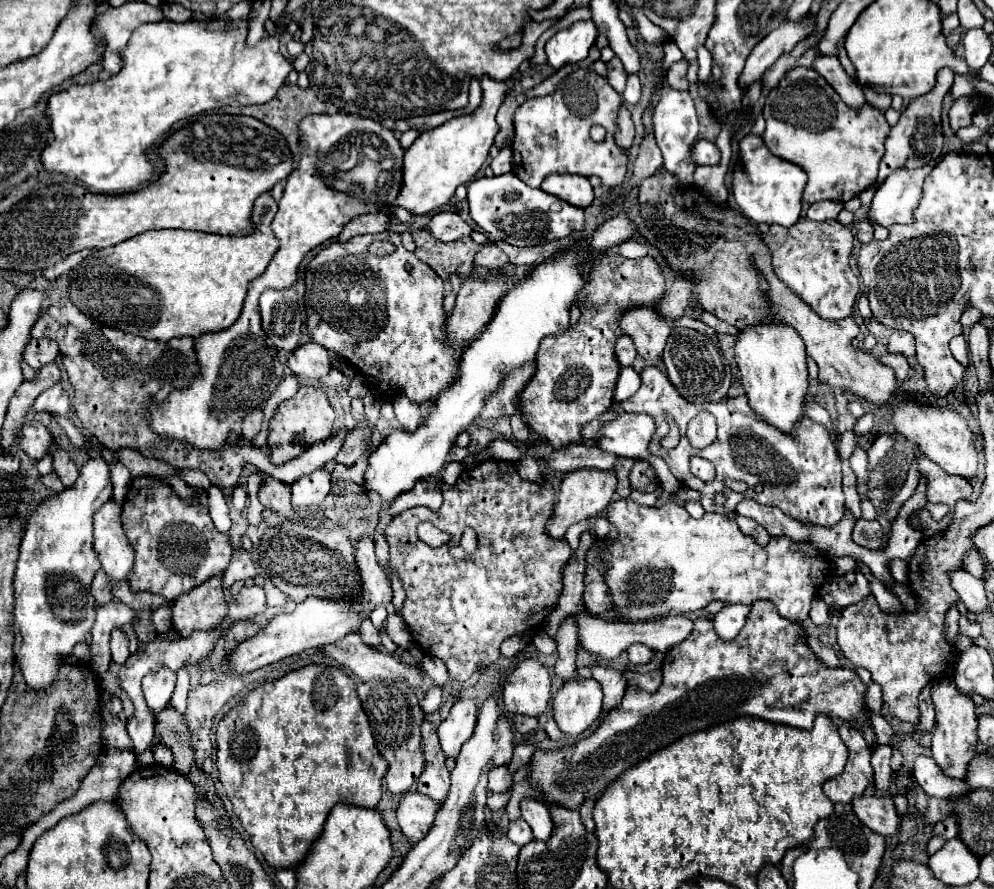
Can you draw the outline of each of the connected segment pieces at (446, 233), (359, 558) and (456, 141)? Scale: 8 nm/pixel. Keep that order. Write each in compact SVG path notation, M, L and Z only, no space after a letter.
M438 212L430 218L430 222L426 224L428 232L442 242L452 242L458 240L460 236L470 236L472 226L468 222L464 222L460 218L460 214L456 212Z
M364 534L358 538L356 542L356 566L360 570L360 586L362 586L362 594L360 596L350 596L350 598L342 598L342 600L326 600L326 598L306 598L304 602L300 602L296 606L296 610L292 614L280 614L276 616L256 638L252 640L246 640L246 642L240 642L240 646L232 652L230 656L230 664L234 668L234 674L246 674L246 672L254 672L258 668L264 668L268 664L274 664L286 656L294 656L294 654L300 654L304 650L312 650L312 648L320 648L320 646L326 646L326 644L332 644L332 642L338 642L342 640L344 636L352 634L352 632L360 632L360 624L370 618L372 610L378 608L378 606L386 606L390 600L392 600L392 588L390 588L390 582L386 578L386 574L382 572L382 568L378 566L376 562L376 556L374 556L374 542L372 542L372 536Z
M482 76L482 102L480 106L466 116L452 118L438 128L422 132L416 142L404 154L404 184L402 192L392 202L392 206L402 206L412 214L434 214L438 212L454 194L460 184L468 184L474 180L476 172L480 172L488 152L494 144L500 126L496 122L496 112L502 106L506 94L514 88L514 80L494 80L490 76Z

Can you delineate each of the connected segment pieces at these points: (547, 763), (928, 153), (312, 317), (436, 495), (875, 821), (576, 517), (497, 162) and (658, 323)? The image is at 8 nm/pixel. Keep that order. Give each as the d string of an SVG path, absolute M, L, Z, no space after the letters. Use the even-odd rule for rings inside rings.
M768 600L752 604L752 612L744 628L730 642L718 638L710 618L698 618L694 622L692 634L684 642L676 644L676 648L670 648L666 652L662 662L662 672L664 680L654 694L640 692L640 688L628 688L622 702L610 710L610 714L602 720L602 724L590 738L580 740L576 746L566 746L562 750L550 750L550 752L536 752L532 756L530 778L540 784L546 804L554 802L578 810L586 796L598 798L604 792L604 788L614 780L614 776L620 776L624 770L636 766L640 760L644 760L658 748L676 742L680 736L716 726L724 720L732 720L738 716L754 716L800 730L812 728L814 714L838 716L844 722L854 722L856 728L870 726L866 714L862 712L866 684L856 676L854 670L828 668L822 662L818 662L814 652L804 640L804 628L800 624L784 620L776 612L776 606Z
M942 68L936 74L934 90L920 96L920 98L916 98L916 100L912 100L912 102L908 102L908 106L902 110L902 116L900 116L898 124L890 130L890 134L884 142L886 152L880 160L878 184L882 184L882 180L900 166L918 168L918 166L924 166L924 164L928 164L930 160L934 160L942 154L944 136L942 136L942 118L940 118L940 114L942 114L942 100L950 92L950 86L952 86L952 78L954 78L954 72L950 68Z
M382 232L382 234L364 234L346 242L332 242L324 250L320 250L304 272L306 282L306 330L316 344L322 344L328 352L350 362L366 380L372 382L372 388L392 398L404 390L404 394L416 404L434 404L444 388L450 388L458 374L460 352L452 350L446 344L446 310L442 306L444 298L444 282L428 264L416 260L412 252L408 252L398 232ZM372 240L388 240L396 248L390 256L374 256L368 252Z
M420 480L420 484L416 484L412 492L404 492L404 496L398 496L392 502L392 506L382 514L382 522L388 524L392 514L404 512L408 508L416 508L416 506L426 506L432 512L436 512L442 506L442 486L438 482Z
M856 796L852 800L852 810L856 818L876 834L892 836L898 830L898 812L890 812L896 810L892 798Z
M586 468L586 470L572 470L566 472L562 476L562 484L558 490L558 502L554 508L552 518L548 520L548 532L554 538L564 538L564 532L568 526L586 520L586 518L594 518L600 516L606 506L612 502L612 494L616 490L616 472L614 468L610 470L596 470L596 468Z
M502 148L498 152L498 156L490 162L492 170L496 176L502 176L506 172L512 172L512 150L510 148Z
M646 306L628 308L618 322L620 330L628 334L636 346L636 352L648 360L656 362L662 358L664 344L668 340L670 324L660 320L660 316Z

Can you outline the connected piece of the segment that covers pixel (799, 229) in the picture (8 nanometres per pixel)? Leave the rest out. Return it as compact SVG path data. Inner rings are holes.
M800 218L798 224L784 228L784 226L770 226L770 232L764 236L764 244L772 254L772 266L776 276L802 300L806 302L820 318L824 320L840 320L852 314L854 300L858 296L860 282L848 266L848 258L852 252L852 230L838 220L824 220L814 222L808 218Z

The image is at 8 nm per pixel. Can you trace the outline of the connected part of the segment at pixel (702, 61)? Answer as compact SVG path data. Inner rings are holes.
M696 46L698 48L698 64L700 64L700 80L706 80L710 70L712 70L712 54L704 48L704 46Z

